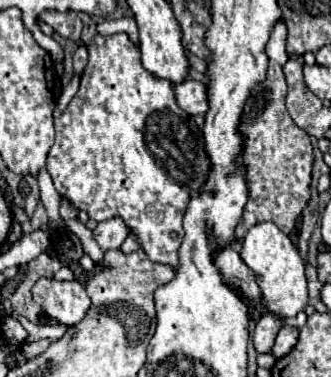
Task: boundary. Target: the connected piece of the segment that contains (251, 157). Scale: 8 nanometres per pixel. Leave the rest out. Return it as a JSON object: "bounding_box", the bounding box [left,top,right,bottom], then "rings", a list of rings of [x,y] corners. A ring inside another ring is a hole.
{"bounding_box":[235,21,313,239],"rings":[[[277,21],[271,39],[267,43],[267,57],[269,57],[267,77],[263,83],[253,87],[239,127],[241,133],[245,135],[243,161],[247,165],[249,199],[243,211],[243,221],[235,231],[237,239],[243,237],[245,229],[263,221],[275,223],[287,235],[293,233],[301,217],[301,211],[307,207],[311,199],[313,145],[309,135],[293,123],[285,107],[287,85],[285,85],[283,65],[289,59],[289,55],[285,53],[285,37],[287,37],[287,29],[283,21]]]}

